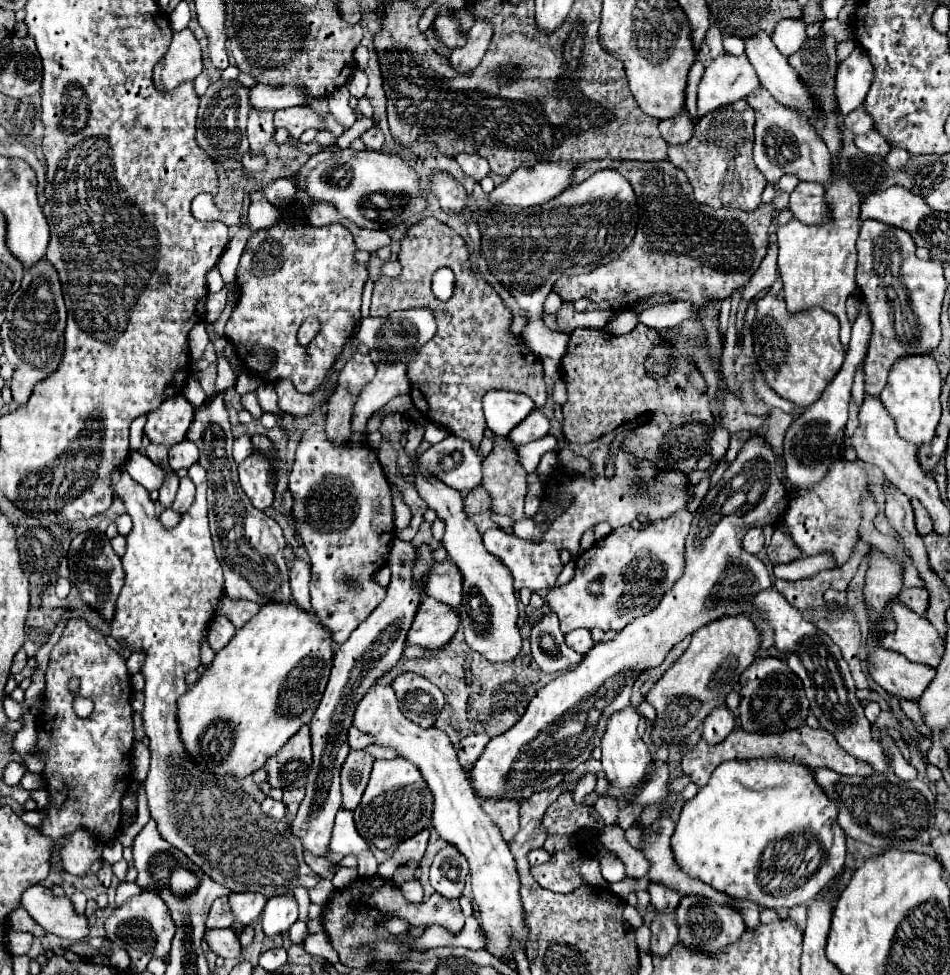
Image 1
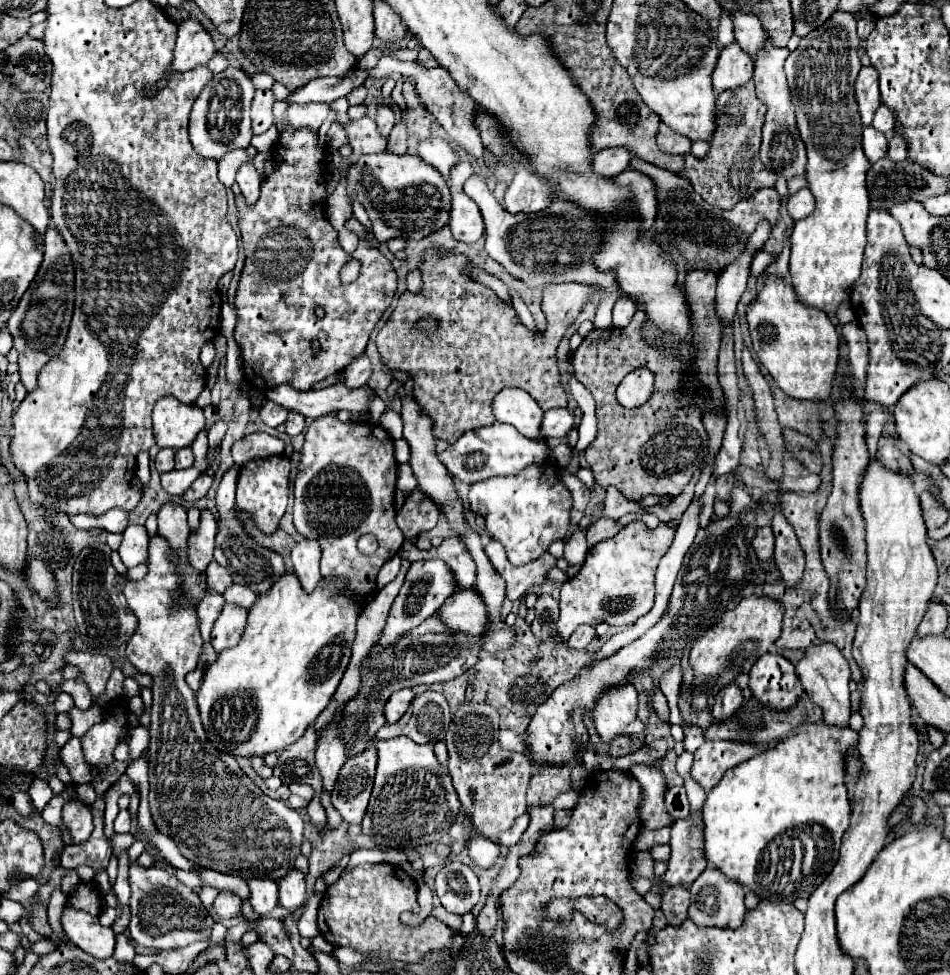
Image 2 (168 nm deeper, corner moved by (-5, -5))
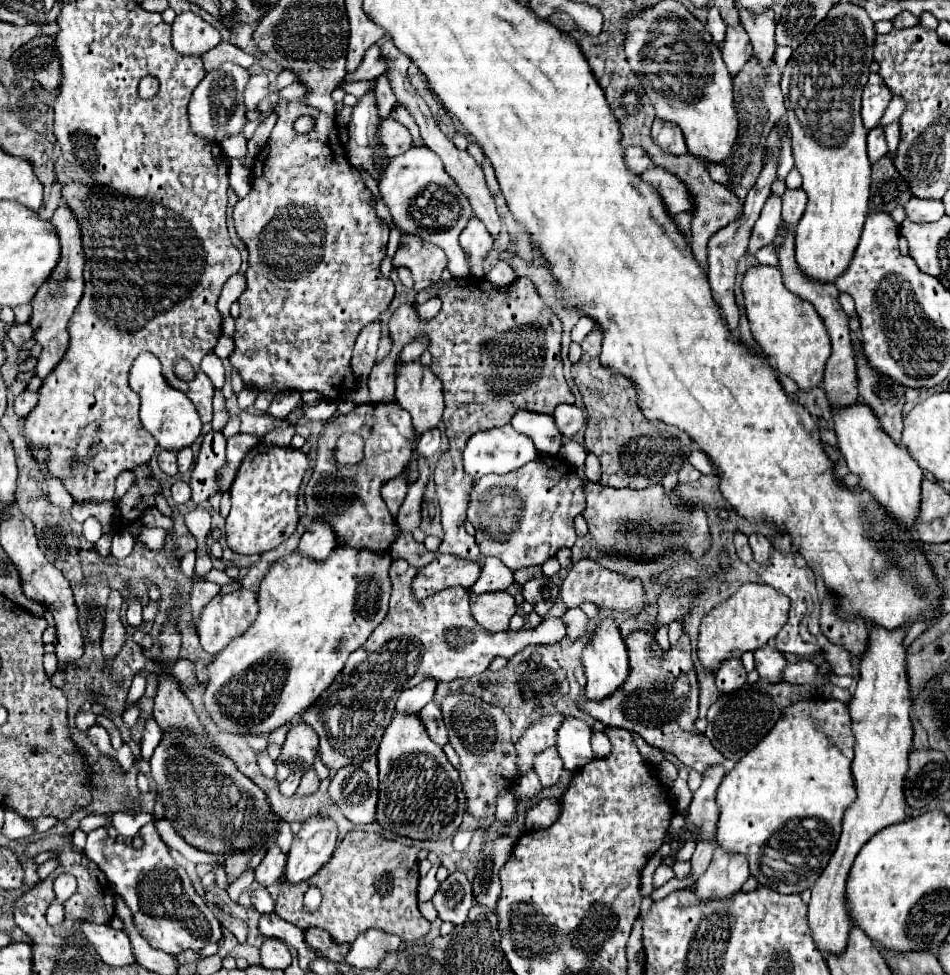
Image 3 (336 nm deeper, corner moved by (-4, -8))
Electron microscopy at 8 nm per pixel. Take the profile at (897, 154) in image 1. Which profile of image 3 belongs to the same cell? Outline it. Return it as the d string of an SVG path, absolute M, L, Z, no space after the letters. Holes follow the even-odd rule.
M893 123L893 125L885 127L885 137L887 137L889 151L895 153L897 151L897 143L899 143L899 123Z

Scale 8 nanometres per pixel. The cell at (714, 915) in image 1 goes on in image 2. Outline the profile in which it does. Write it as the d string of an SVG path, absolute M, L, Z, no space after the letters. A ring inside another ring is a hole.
M708 866L698 880L690 888L690 908L688 908L688 918L694 920L698 926L706 928L738 928L744 922L746 916L746 906L744 906L744 888L736 884L734 880L722 876L716 868Z

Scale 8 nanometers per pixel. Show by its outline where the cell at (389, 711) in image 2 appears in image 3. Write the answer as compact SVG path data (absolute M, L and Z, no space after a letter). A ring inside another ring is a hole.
M423 679L417 687L403 691L397 701L397 713L411 715L411 713L419 711L433 699L435 689L437 689L437 679Z

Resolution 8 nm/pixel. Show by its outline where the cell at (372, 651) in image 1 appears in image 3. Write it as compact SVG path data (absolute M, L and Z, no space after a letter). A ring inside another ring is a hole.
M439 553L419 573L421 575L415 577L411 587L413 587L413 595L421 601L447 587L459 585L459 587L469 589L481 573L481 563L469 563L469 559L457 559L455 555Z

